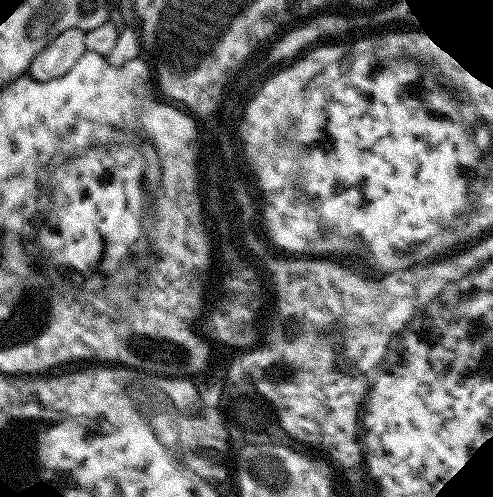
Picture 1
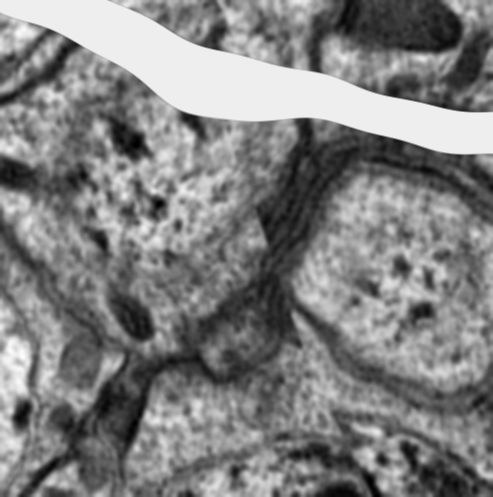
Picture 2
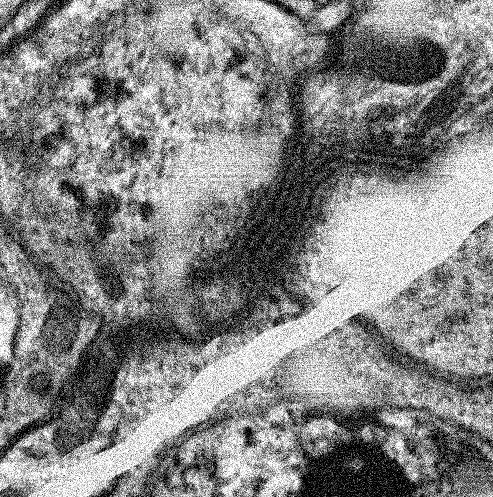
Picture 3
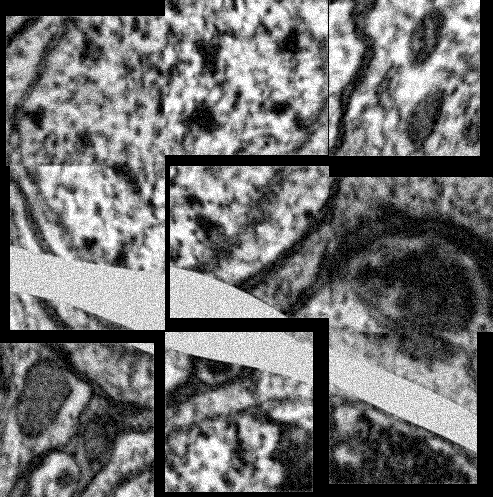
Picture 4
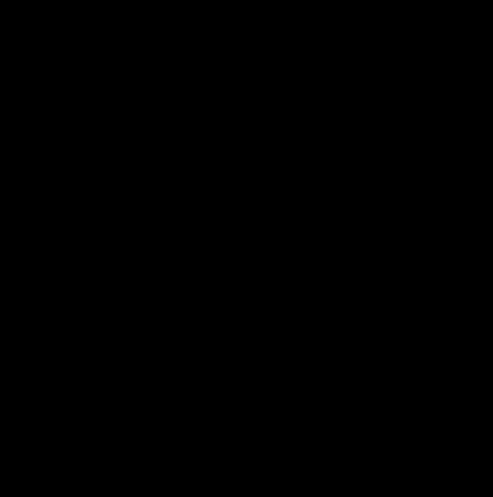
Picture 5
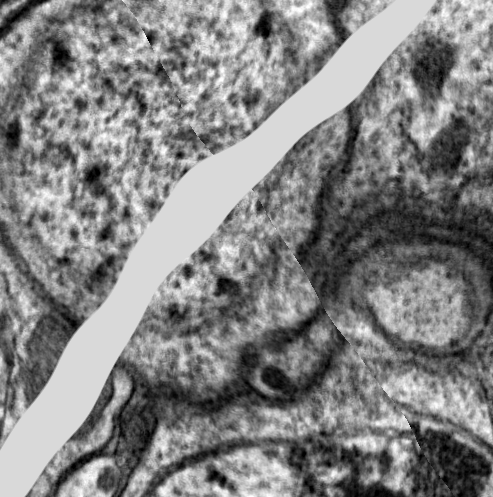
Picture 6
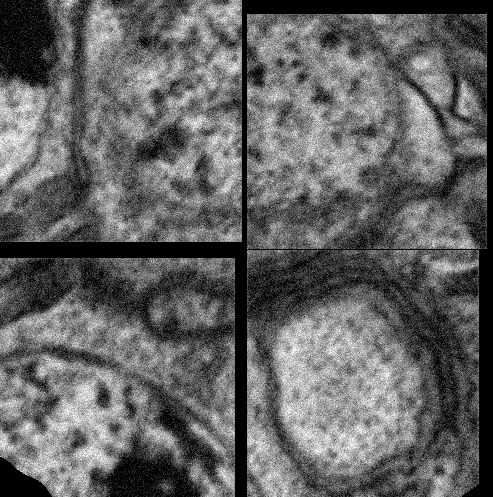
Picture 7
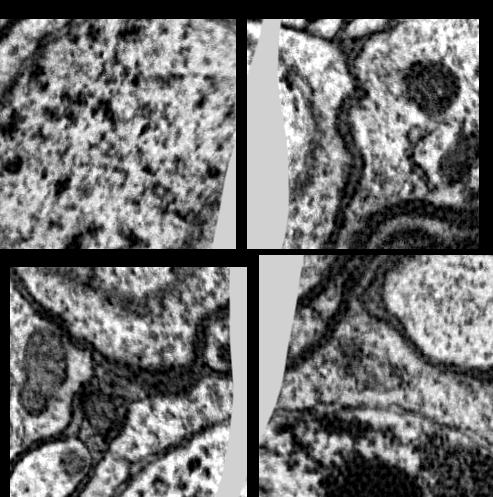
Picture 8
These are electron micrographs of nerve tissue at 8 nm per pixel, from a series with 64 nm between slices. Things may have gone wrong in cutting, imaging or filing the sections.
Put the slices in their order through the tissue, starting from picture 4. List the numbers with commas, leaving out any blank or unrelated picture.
4, 6, 8, 7, 3, 2, 1

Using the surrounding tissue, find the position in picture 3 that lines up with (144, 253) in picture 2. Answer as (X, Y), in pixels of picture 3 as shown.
(123, 205)

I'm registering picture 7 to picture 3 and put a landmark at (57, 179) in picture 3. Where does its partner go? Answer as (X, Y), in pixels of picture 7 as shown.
(153, 84)

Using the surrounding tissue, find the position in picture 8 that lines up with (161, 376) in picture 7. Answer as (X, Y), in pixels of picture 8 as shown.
(303, 398)

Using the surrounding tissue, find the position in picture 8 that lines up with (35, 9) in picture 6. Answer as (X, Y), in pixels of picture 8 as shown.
(13, 27)

